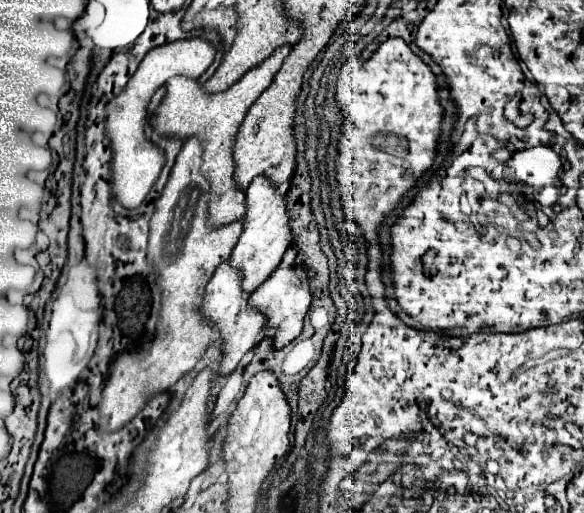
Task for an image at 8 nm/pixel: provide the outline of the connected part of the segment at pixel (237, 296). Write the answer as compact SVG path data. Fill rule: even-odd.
M224 261L216 273L212 275L212 279L206 285L206 293L204 293L204 305L200 309L200 313L212 321L212 325L218 327L218 337L224 341L224 359L220 365L220 373L232 373L236 369L236 365L240 363L240 359L252 349L256 347L256 337L258 333L266 327L266 317L264 313L260 313L258 309L252 309L248 305L248 293L244 293L244 289L240 289L240 269L232 269L232 265L228 265L228 261Z

